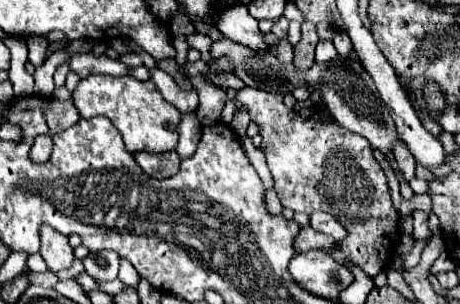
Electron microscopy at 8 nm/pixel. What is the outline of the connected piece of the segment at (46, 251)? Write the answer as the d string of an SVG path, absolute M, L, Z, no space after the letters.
M49 225L41 227L41 257L45 259L49 271L53 271L53 273L57 273L61 269L69 269L71 263L75 261L69 239L65 235L57 233Z

